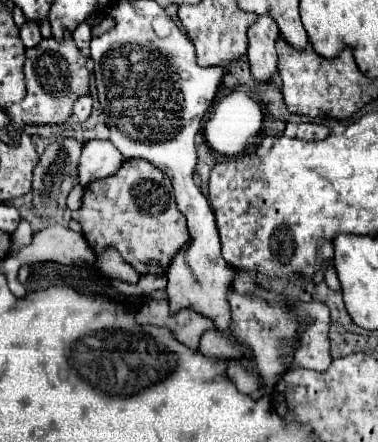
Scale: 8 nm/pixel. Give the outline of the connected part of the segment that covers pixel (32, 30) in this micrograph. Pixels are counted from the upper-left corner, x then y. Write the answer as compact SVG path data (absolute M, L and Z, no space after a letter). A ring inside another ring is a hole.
M26 22L26 24L20 28L20 38L22 38L22 42L24 42L26 48L34 48L34 46L38 46L38 42L42 40L40 30L38 30L38 24L34 24L34 22Z

